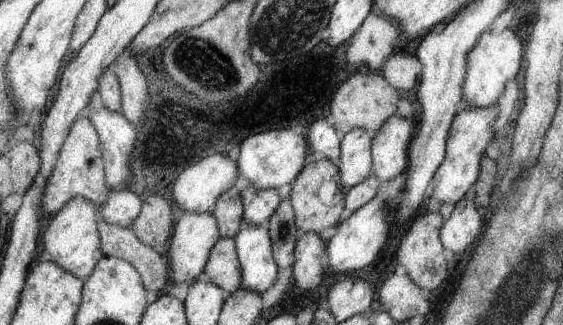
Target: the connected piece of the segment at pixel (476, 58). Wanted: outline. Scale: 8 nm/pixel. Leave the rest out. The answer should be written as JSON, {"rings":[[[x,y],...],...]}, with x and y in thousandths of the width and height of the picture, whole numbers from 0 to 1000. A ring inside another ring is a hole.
{"rings":[[[908,83],[893,89],[886,105],[872,92],[860,98],[844,148],[831,166],[829,237],[824,252],[824,311],[828,329],[865,332],[883,320],[897,258],[922,222],[922,197],[929,185],[929,135]]]}

